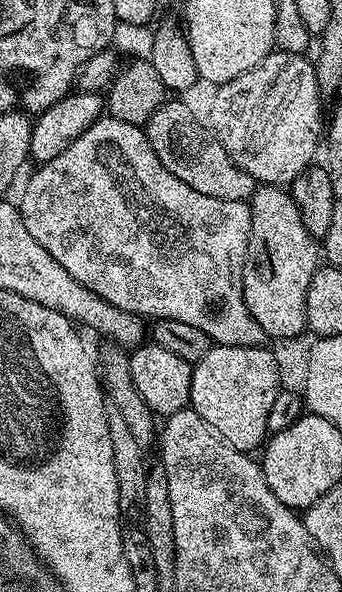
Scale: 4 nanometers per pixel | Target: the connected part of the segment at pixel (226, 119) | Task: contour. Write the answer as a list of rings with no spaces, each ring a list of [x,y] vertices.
[[[272,49],[263,60],[257,65],[253,65],[253,69],[249,69],[245,73],[241,73],[241,77],[233,77],[233,81],[228,83],[220,83],[214,88],[215,96],[211,99],[211,120],[209,126],[215,135],[221,141],[221,145],[229,153],[231,160],[241,169],[245,169],[245,173],[249,173],[255,178],[256,184],[259,185],[289,185],[306,167],[312,166],[315,150],[320,150],[321,136],[325,131],[325,107],[323,111],[324,100],[319,94],[319,86],[317,85],[317,77],[315,76],[315,64],[306,54],[294,55],[293,53],[285,53],[278,49]]]

